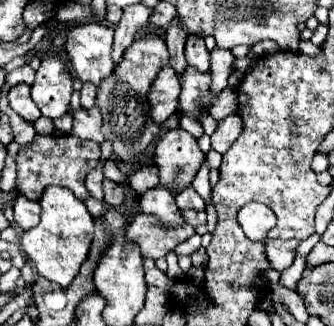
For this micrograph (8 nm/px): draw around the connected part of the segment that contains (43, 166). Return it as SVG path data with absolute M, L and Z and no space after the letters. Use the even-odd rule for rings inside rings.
M36 135L34 143L30 147L20 147L18 153L18 179L16 187L20 193L28 199L40 199L44 189L50 185L60 185L72 189L72 193L84 201L88 197L88 191L84 187L86 175L96 167L100 159L100 145L94 141L84 141L72 135Z

